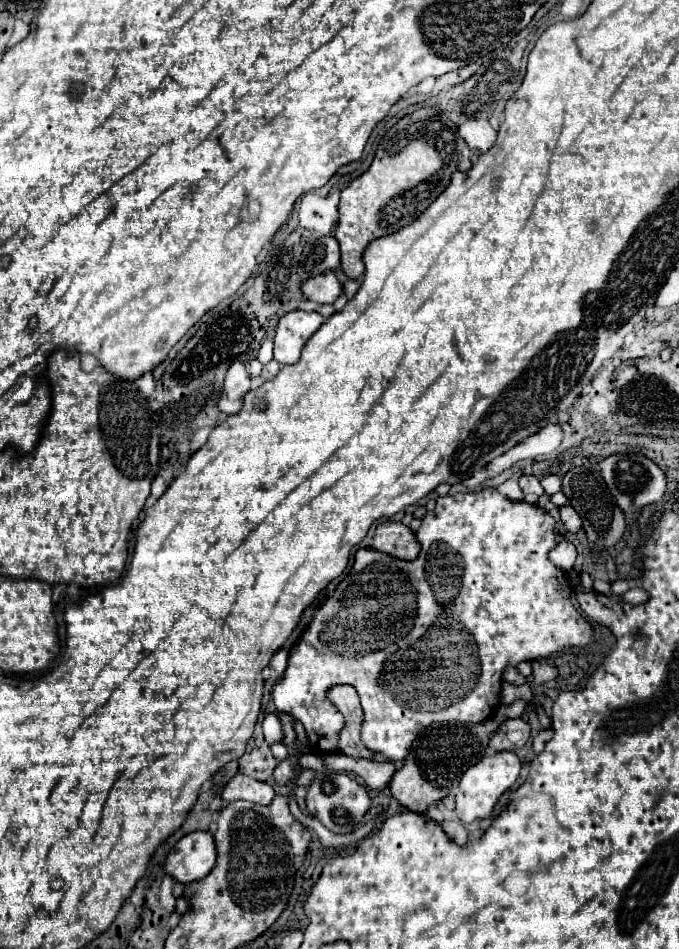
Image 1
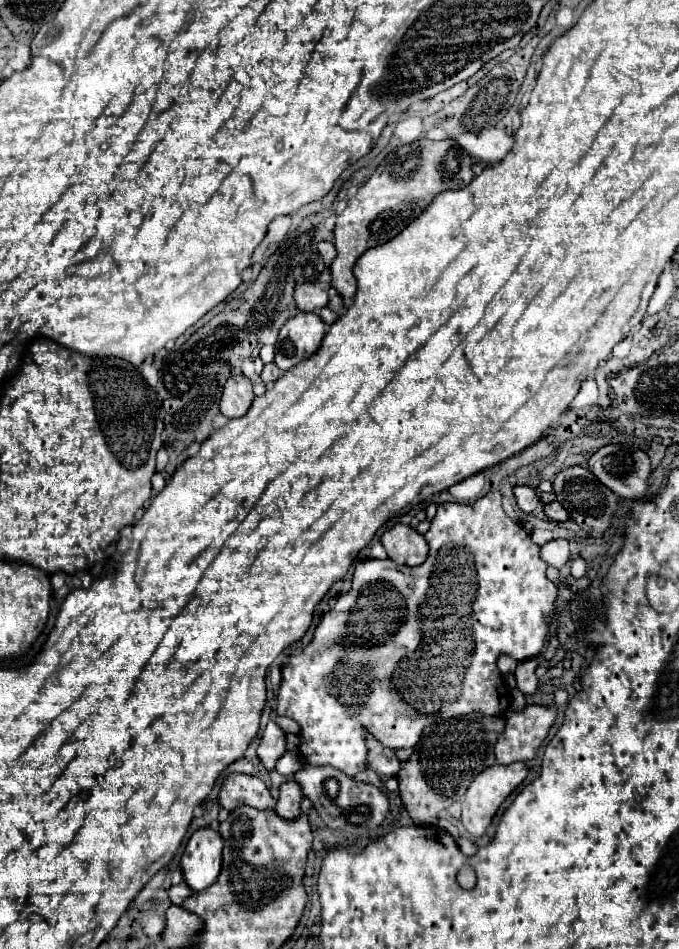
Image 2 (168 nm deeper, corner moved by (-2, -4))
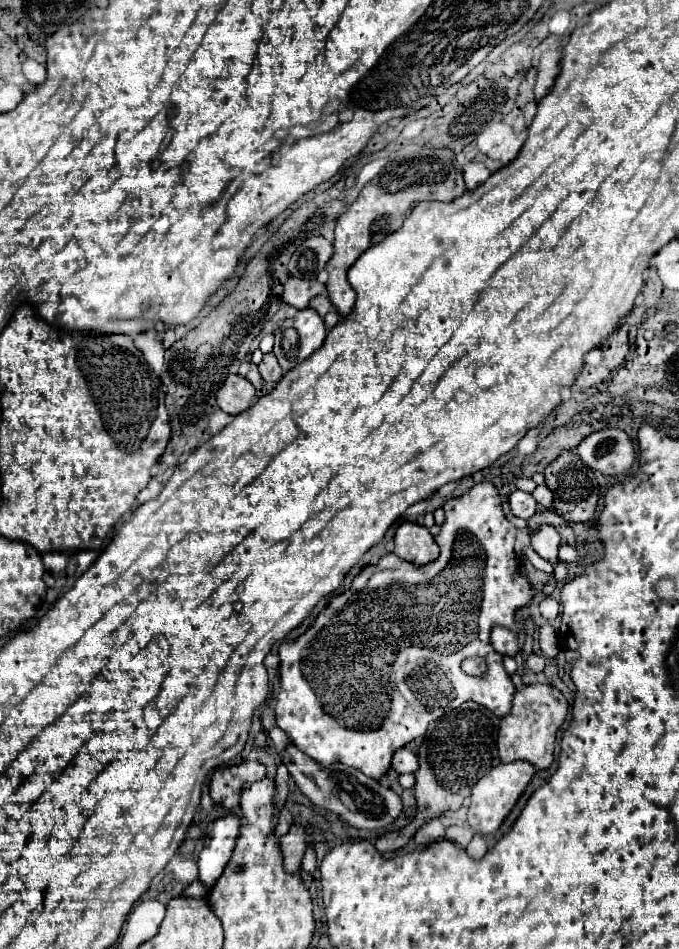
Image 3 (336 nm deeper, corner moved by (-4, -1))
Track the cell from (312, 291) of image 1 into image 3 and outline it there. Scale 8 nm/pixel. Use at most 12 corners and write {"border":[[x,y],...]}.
{"border":[[289,277],[283,301],[303,309],[323,289],[317,279]]}

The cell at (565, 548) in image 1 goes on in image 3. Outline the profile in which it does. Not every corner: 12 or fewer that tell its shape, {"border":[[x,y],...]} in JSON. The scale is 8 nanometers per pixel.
{"border":[[539,525],[531,545],[549,563],[559,561],[561,535],[553,525]]}

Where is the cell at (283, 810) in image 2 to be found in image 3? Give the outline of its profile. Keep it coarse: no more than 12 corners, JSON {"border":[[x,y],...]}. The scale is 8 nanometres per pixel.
{"border":[[291,825],[281,837],[287,873],[301,871],[307,835],[301,825]]}

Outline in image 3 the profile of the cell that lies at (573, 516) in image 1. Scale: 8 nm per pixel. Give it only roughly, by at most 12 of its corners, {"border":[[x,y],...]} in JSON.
{"border":[[537,485],[531,495],[543,507],[553,507],[553,493]]}

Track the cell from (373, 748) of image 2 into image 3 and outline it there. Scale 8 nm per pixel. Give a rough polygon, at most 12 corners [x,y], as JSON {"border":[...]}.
{"border":[[399,749],[391,767],[397,773],[415,773],[419,769],[415,753]]}

